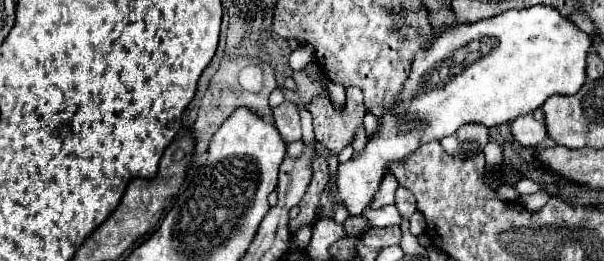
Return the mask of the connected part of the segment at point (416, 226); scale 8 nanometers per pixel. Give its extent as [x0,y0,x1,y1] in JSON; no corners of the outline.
[410,211,426,237]

